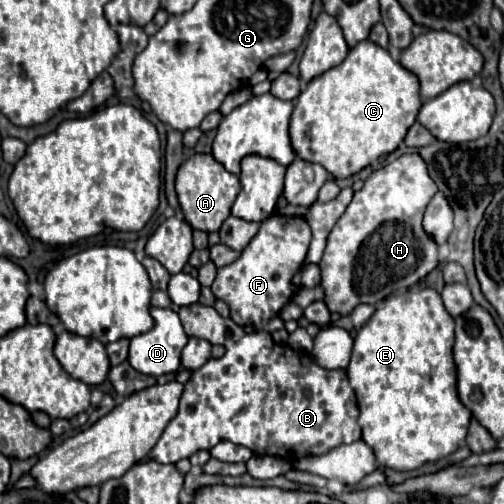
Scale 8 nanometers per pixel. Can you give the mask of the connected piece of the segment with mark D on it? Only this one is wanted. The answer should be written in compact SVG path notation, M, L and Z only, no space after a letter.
M150 308L150 314L154 318L154 328L138 334L130 340L130 354L128 354L128 362L134 370L148 374L148 376L162 376L162 374L170 374L170 372L178 372L180 370L180 352L188 342L188 336L178 320L178 314L174 310L166 310L166 308Z

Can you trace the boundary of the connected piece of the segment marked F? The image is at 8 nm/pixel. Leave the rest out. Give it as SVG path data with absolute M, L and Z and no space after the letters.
M272 214L262 222L260 232L250 240L242 256L224 268L218 268L212 292L230 306L230 318L236 324L258 328L280 314L284 304L288 304L298 292L292 278L304 266L310 238L310 228L300 216Z

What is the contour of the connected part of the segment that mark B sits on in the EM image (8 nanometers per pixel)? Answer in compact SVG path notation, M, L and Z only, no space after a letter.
M250 332L228 348L222 358L210 358L202 368L192 372L184 386L178 414L170 420L146 460L154 458L160 464L176 464L198 450L210 450L214 444L230 440L250 448L254 454L270 454L292 462L292 458L320 456L338 444L350 444L360 438L358 404L348 384L346 370L320 368L308 354L300 354L286 344L276 344L270 332Z

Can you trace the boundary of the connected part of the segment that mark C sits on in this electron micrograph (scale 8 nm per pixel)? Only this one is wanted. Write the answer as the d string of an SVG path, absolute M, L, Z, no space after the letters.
M364 40L350 48L340 66L314 78L296 98L290 118L294 154L324 166L336 180L350 178L400 146L408 128L416 122L420 106L418 78L394 62L388 50Z

